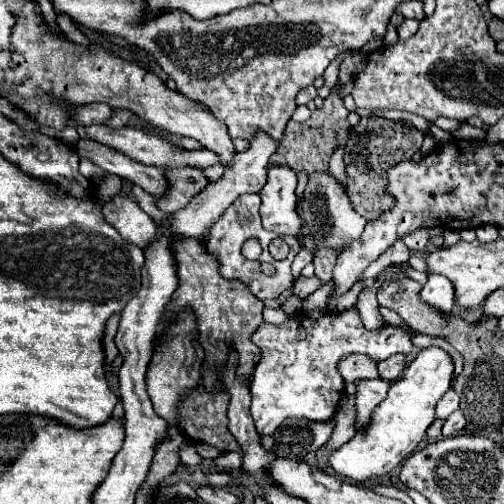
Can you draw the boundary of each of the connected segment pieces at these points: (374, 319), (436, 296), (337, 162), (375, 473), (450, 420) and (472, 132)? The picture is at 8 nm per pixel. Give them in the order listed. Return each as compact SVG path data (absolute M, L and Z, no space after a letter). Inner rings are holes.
M381 277L375 281L375 285L367 287L361 291L359 301L357 301L357 309L361 313L361 321L365 323L367 329L379 329L379 325L383 325L383 317L379 315L379 303L377 303L377 289L381 287Z
M431 275L429 281L423 285L421 293L419 293L419 299L435 309L437 313L445 313L449 315L453 311L453 285L451 281L447 281L447 277L441 277L441 275Z
M335 149L335 153L331 155L331 163L329 163L329 175L341 185L345 187L347 179L345 179L345 163L343 163L343 149Z
M427 347L409 363L403 377L389 387L387 399L375 407L367 429L329 455L329 467L335 475L363 483L371 477L383 477L401 465L425 439L425 431L435 419L435 405L449 389L453 377L451 355L437 347Z
M455 411L455 413L451 413L451 415L449 415L449 417L443 421L441 435L443 435L443 437L457 435L459 431L463 431L463 427L465 427L465 417L463 417L463 413Z
M459 123L457 129L451 131L453 137L461 137L461 139L483 139L485 137L485 129L477 129L469 123Z

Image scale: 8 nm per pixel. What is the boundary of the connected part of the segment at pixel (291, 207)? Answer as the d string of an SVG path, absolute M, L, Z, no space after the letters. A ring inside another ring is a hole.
M287 165L269 169L269 179L261 189L261 221L267 231L301 237L303 221L297 213L297 175Z

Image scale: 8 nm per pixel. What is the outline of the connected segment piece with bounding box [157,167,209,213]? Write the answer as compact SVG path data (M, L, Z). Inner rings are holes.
M193 167L167 169L165 177L169 179L169 191L167 197L157 203L159 209L165 213L175 213L177 209L183 209L195 197L195 193L199 193L209 183L203 171Z

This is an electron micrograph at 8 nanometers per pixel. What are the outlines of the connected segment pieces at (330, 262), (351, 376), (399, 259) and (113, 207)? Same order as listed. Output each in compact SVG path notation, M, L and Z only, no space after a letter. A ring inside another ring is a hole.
M319 247L313 255L313 265L315 265L315 275L321 277L325 283L331 279L331 271L337 261L337 251L331 247Z
M347 355L339 361L339 371L347 383L363 379L381 379L377 363L371 361L367 355Z
M401 239L395 241L395 245L383 255L383 263L385 265L397 265L397 263L407 263L409 259L409 249L405 247L405 243Z
M117 195L109 203L105 203L103 217L121 233L127 243L137 245L139 249L145 249L157 237L157 227L151 217L127 197Z

